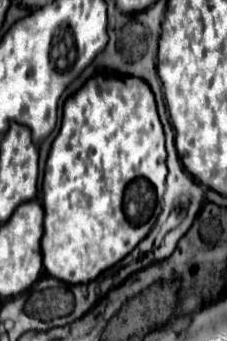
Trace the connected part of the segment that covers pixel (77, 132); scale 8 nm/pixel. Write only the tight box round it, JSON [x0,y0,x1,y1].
[41,74,167,284]

